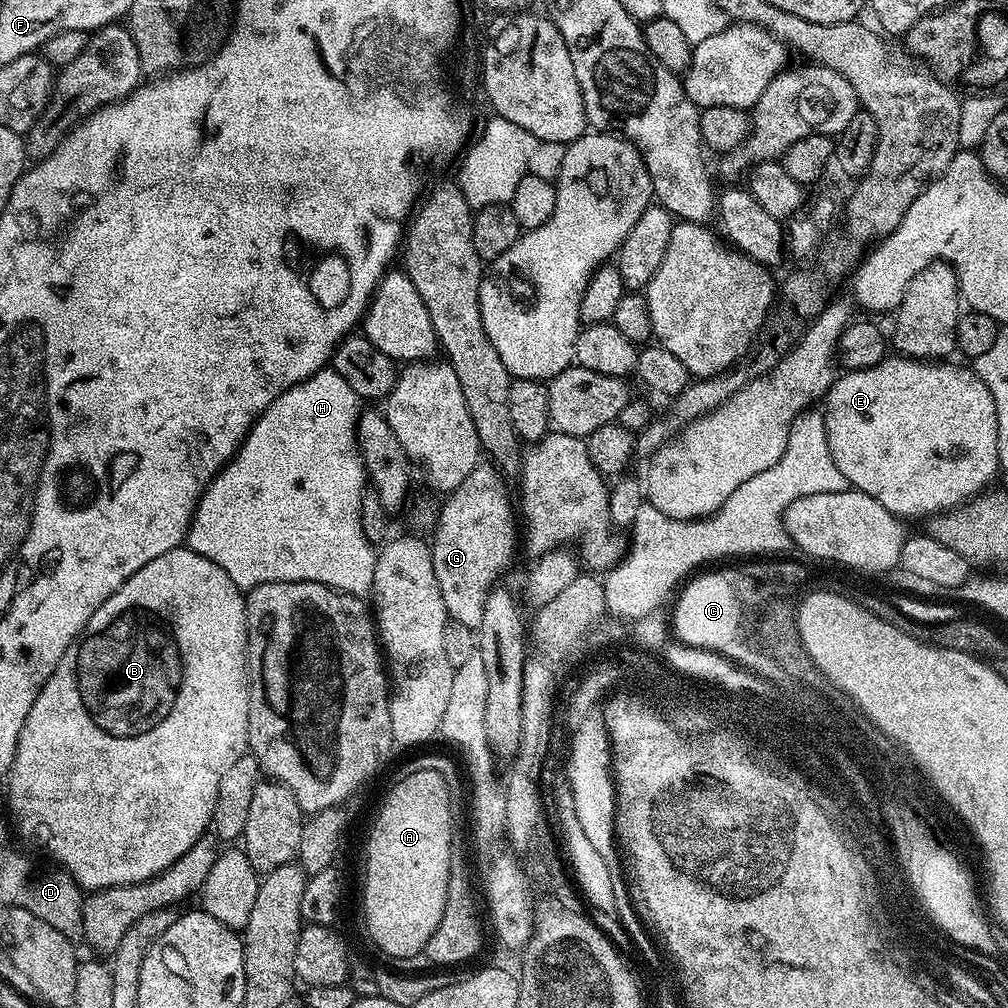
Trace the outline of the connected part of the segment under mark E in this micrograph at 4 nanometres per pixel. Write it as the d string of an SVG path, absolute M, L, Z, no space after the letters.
M899 354L885 355L878 366L863 368L857 372L845 371L837 375L832 381L832 389L827 394L822 404L824 421L826 422L826 438L830 446L830 454L834 454L834 466L846 474L849 485L855 491L864 492L870 498L882 502L886 510L895 516L924 516L931 518L941 512L951 512L952 509L968 503L975 496L981 495L989 487L988 484L1000 472L1000 459L998 458L998 414L994 410L994 398L990 398L990 390L976 376L971 367L963 368L960 364L952 362L929 362L926 360L911 360L908 356Z

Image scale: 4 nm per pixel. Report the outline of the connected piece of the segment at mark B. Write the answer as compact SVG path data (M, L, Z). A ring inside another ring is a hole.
M187 546L170 550L166 554L154 558L154 562L146 562L146 566L142 566L142 570L138 570L138 574L130 574L130 578L126 578L126 582L122 582L119 590L114 594L110 594L110 598L106 598L106 602L102 602L102 606L98 606L98 610L94 610L94 615L90 618L90 622L86 622L86 626L76 635L74 642L70 642L66 654L62 654L58 666L54 666L54 674L50 674L50 678L46 678L38 698L34 698L34 706L30 706L30 714L26 714L26 726L22 726L22 734L18 736L18 746L14 750L14 762L6 777L6 783L8 783L8 804L12 807L13 814L16 815L17 825L15 824L15 827L18 832L18 827L20 827L21 834L30 843L37 844L40 848L45 848L53 856L49 857L59 867L65 868L73 876L77 884L80 885L81 889L99 890L102 888L113 888L114 886L137 884L143 880L154 878L158 874L162 874L162 870L166 870L174 862L178 862L178 858L182 858L182 854L186 854L186 850L190 850L190 846L194 846L194 842L198 842L198 838L202 838L209 831L212 815L214 814L214 806L218 798L218 782L222 782L222 774L226 774L226 770L230 770L230 766L234 766L234 762L238 762L238 758L242 758L249 751L248 623L244 613L245 599L246 596L242 589L234 586L234 582L230 582L230 574L226 574L226 570L222 570L222 566L214 566L214 562L210 562L210 558L202 558L202 554L190 550Z

